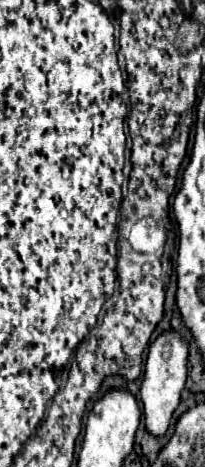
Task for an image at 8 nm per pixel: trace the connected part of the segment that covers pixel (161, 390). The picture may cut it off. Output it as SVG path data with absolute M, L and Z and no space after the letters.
M172 331L162 333L150 345L150 353L144 369L144 381L140 387L140 397L144 403L144 423L150 435L164 437L172 423L172 415L180 405L180 395L186 381L186 359L188 359L188 343L182 341L178 335L174 335Z

